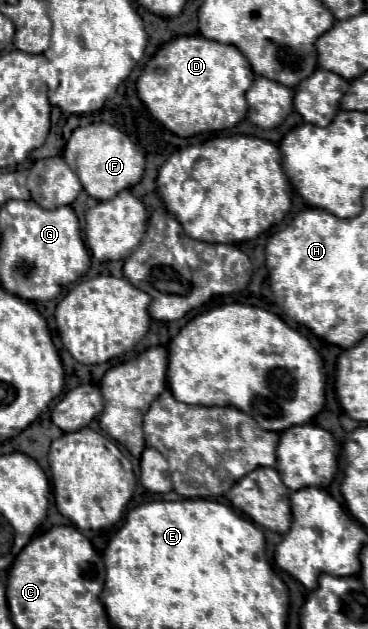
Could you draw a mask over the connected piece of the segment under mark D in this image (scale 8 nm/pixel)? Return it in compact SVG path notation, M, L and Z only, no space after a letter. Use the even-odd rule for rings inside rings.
M184 35L164 43L138 77L138 97L150 115L178 137L212 133L234 127L246 115L246 91L254 81L250 63L234 45L210 41L202 35ZM162 67L164 73L156 69Z

